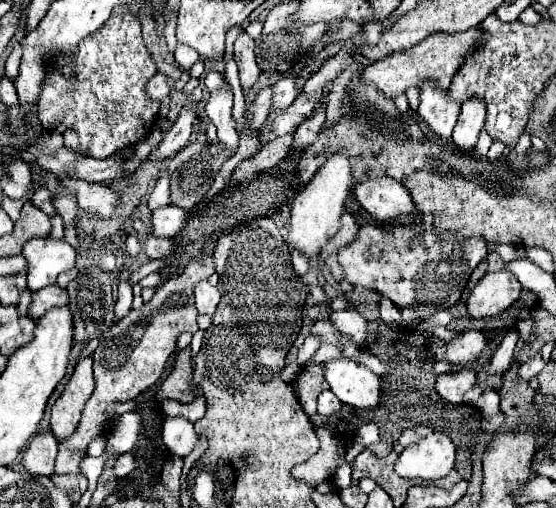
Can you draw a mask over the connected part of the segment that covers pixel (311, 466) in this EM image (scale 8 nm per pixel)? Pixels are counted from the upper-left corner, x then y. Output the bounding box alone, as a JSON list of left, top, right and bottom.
[291,428,339,486]

